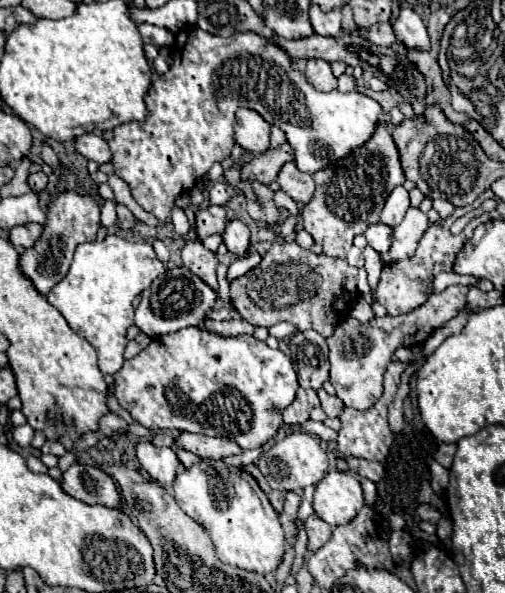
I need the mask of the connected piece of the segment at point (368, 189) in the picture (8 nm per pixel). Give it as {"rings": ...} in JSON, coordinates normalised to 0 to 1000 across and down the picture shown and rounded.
{"rings":[[[749,206],[725,243],[701,250],[665,277],[622,290],[622,304],[626,324],[594,358],[598,381],[610,395],[618,395],[622,408],[638,411],[646,432],[685,435],[697,401],[752,371],[752,354],[760,351],[764,334],[804,304],[784,239],[776,233],[776,216],[764,206]]]}

